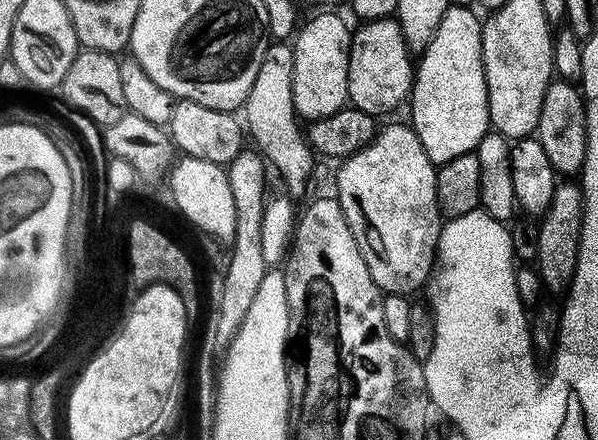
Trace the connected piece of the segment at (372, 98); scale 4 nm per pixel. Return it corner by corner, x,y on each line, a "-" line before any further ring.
387,16
379,20
368,20
358,26
360,28
356,27
351,33
347,98
350,107
382,118
386,112
408,103
411,86
415,83
413,53
407,47
398,19

